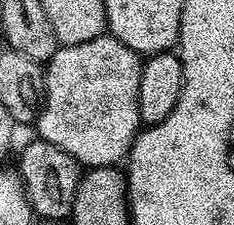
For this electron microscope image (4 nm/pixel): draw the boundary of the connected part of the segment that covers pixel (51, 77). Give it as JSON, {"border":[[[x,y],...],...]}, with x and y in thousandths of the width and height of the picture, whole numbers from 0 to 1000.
{"border":[[[462,151],[423,169],[389,169],[389,187],[338,187],[338,204],[248,209],[244,236],[188,289],[192,422],[175,449],[175,493],[162,498],[150,538],[150,573],[158,569],[154,600],[179,622],[218,631],[218,649],[252,649],[252,667],[303,684],[303,702],[321,702],[329,724],[368,751],[479,747],[513,733],[547,698],[551,658],[564,649],[568,622],[607,564],[603,511],[594,507],[594,347],[603,342],[607,280],[607,253],[577,222],[526,204],[526,187],[509,187],[491,164]]]}

